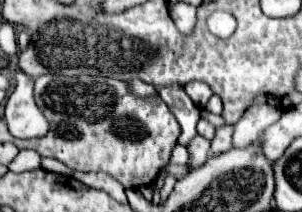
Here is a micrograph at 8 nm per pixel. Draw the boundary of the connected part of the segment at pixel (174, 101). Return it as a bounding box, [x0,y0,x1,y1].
[157,86,199,144]

